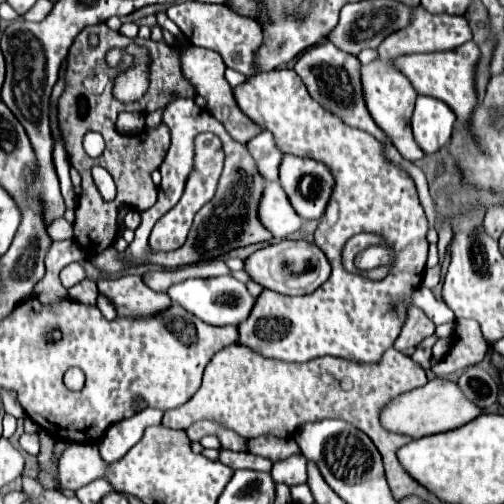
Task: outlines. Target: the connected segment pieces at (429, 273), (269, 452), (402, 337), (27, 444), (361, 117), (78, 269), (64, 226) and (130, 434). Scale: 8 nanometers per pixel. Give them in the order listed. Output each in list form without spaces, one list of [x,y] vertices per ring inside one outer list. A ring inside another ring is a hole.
[[[437,265],[433,268],[426,268],[423,274],[422,285],[427,288],[437,286],[441,279],[441,266]]]
[[[259,436],[255,440],[247,442],[247,450],[251,454],[269,458],[271,462],[279,462],[283,458],[289,458],[299,452],[299,446],[293,438],[271,438],[271,436]]]
[[[413,306],[409,310],[407,322],[399,334],[399,338],[395,340],[395,350],[407,350],[407,348],[415,348],[423,338],[431,336],[435,332],[435,324],[427,318],[427,314],[423,314],[417,306]]]
[[[23,434],[19,442],[21,442],[21,448],[23,448],[25,452],[33,454],[33,456],[37,456],[37,454],[39,454],[39,450],[41,450],[39,436],[37,436],[37,434]]]
[[[323,40],[311,48],[307,48],[299,60],[295,62],[295,72],[299,74],[299,78],[303,80],[303,84],[307,86],[309,94],[313,100],[317,100],[325,110],[329,110],[331,114],[339,116],[345,124],[365,130],[369,134],[373,134],[377,140],[381,142],[389,142],[387,136],[383,134],[383,130],[371,120],[367,106],[363,102],[363,90],[361,90],[361,80],[359,80],[359,60],[343,50],[339,50],[337,46],[331,46],[331,42]]]
[[[78,262],[69,264],[60,273],[60,280],[67,289],[78,284],[83,278],[85,278],[85,270]]]
[[[57,218],[47,226],[47,232],[53,240],[67,240],[73,238],[73,226],[65,218]]]
[[[145,408],[143,412],[135,414],[131,420],[127,418],[125,422],[117,422],[115,426],[109,426],[109,430],[103,434],[99,440],[99,450],[107,462],[115,462],[123,458],[131,446],[139,442],[143,436],[145,426],[161,424],[163,412],[157,408]]]

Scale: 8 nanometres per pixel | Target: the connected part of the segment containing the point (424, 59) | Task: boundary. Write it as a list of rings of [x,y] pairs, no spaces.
[[[465,42],[463,46],[457,46],[453,50],[447,50],[447,52],[405,54],[405,56],[395,58],[393,64],[397,70],[401,70],[409,78],[409,82],[413,84],[417,94],[425,94],[425,96],[433,96],[433,98],[443,100],[457,114],[457,121],[464,124],[465,128],[473,135],[475,144],[479,149],[485,151],[478,143],[473,125],[467,125],[471,122],[473,108],[477,102],[475,84],[473,84],[477,60],[479,60],[479,48],[475,46],[475,42]]]

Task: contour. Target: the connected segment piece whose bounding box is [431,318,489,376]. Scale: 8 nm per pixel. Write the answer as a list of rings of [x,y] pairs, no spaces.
[[[455,318],[453,344],[451,344],[449,352],[443,356],[443,360],[439,364],[435,364],[431,370],[435,372],[435,376],[447,376],[447,374],[459,372],[467,366],[479,364],[483,360],[487,348],[489,346],[475,320]]]

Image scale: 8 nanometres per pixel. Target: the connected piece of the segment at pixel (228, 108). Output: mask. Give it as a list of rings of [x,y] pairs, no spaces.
[[[191,45],[181,56],[181,70],[183,70],[185,78],[195,86],[197,94],[205,98],[205,102],[207,102],[205,108],[211,112],[211,116],[215,116],[225,126],[225,130],[229,132],[229,136],[233,140],[245,144],[245,142],[249,142],[251,138],[255,138],[261,132],[261,128],[255,122],[251,122],[249,118],[245,118],[245,114],[235,104],[235,98],[231,94],[231,86],[223,76],[225,64],[223,64],[223,60],[221,60],[221,56],[217,52]]]

